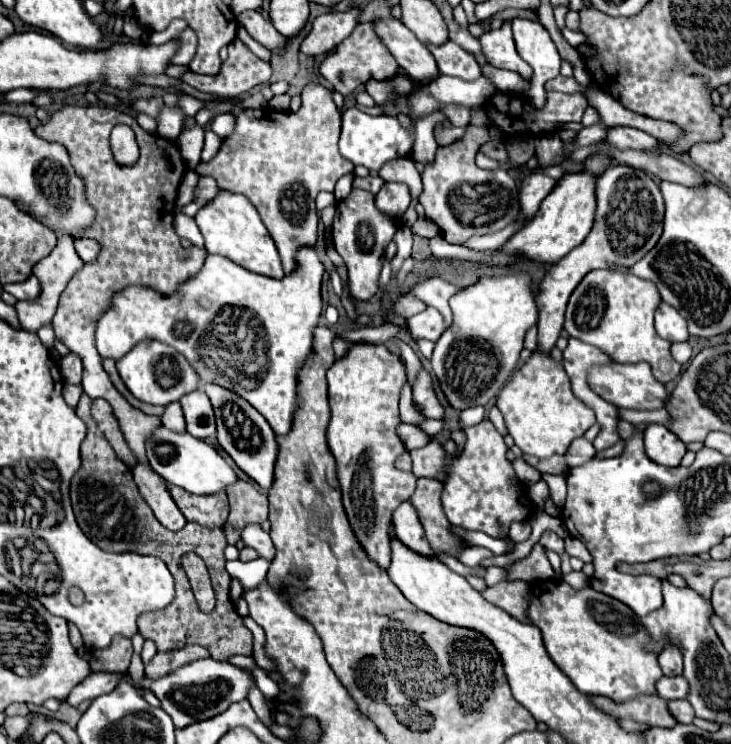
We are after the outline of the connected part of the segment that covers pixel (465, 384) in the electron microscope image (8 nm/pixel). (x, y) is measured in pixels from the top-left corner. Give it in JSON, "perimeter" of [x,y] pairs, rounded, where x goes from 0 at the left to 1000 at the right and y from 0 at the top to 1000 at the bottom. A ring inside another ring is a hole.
{"perimeter":[[[722,366],[657,371],[651,382],[627,390],[616,401],[616,414],[621,422],[618,438],[602,452],[591,476],[594,503],[621,548],[665,546],[700,508],[711,484],[711,470],[717,468],[717,449],[736,435],[728,374]]]}

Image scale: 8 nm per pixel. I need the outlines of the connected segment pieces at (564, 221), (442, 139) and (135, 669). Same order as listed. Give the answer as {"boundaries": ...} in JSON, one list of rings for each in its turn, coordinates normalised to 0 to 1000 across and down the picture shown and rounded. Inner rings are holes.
{"boundaries":[[[[840,169],[834,175],[829,175],[829,185],[813,194],[818,199],[818,204],[807,207],[799,215],[799,226],[793,231],[782,231],[782,234],[772,234],[758,250],[758,255],[741,269],[739,282],[733,285],[731,296],[725,296],[711,312],[706,312],[689,331],[684,331],[684,339],[689,344],[676,344],[673,349],[668,349],[670,355],[695,355],[700,352],[700,347],[695,341],[711,339],[720,341],[728,349],[736,352],[763,352],[766,347],[772,347],[782,333],[788,333],[810,309],[813,301],[813,288],[815,288],[815,247],[824,237],[824,231],[834,223],[837,212],[837,199],[840,202],[856,202],[856,199],[895,199],[900,196],[897,185],[873,175],[873,172],[862,172],[862,169]]],[[[607,172],[607,175],[599,175],[599,180],[596,180],[596,188],[599,188],[599,194],[602,196],[613,196],[613,194],[618,194],[627,183],[632,183],[632,180],[637,180],[637,175],[640,172]]],[[[189,879],[181,882],[181,890],[178,890],[178,898],[175,898],[175,906],[181,906],[183,917],[192,917],[194,909],[197,909],[197,895],[194,895],[194,887]]]]}

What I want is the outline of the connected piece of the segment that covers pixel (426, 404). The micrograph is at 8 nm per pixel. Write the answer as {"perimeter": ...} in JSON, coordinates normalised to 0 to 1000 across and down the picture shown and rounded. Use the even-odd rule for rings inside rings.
{"perimeter":[[[575,497],[572,511],[564,519],[566,530],[566,543],[575,548],[575,554],[583,562],[605,562],[607,559],[607,546],[602,543],[596,527],[594,527],[594,511],[583,497]]]}

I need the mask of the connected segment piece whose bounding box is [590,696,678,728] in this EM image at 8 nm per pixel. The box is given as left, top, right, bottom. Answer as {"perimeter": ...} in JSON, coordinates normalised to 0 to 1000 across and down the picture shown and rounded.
{"perimeter":[[[810,935],[807,941],[818,954],[840,965],[862,965],[867,970],[903,978],[922,978],[927,973],[927,968],[914,954],[914,941],[908,938],[865,938],[862,944],[854,946],[837,944],[834,938],[826,935]]]}

